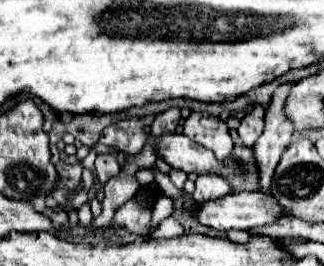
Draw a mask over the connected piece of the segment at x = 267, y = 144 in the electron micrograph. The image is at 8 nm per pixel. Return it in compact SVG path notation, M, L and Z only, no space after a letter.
M285 83L275 91L275 97L265 113L265 131L253 145L255 165L259 171L259 185L263 193L269 191L273 171L293 137L293 125L283 115L283 105L291 87L291 83Z

